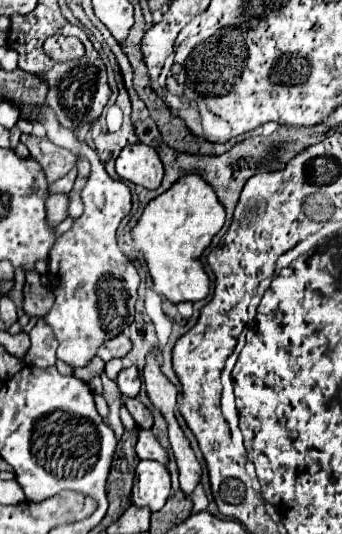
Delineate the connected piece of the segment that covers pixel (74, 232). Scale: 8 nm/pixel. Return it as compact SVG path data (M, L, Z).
M44 104L22 112L32 124L46 124L46 136L56 145L67 148L75 155L86 156L92 164L94 174L88 176L88 182L82 190L84 214L72 224L68 232L64 232L54 248L50 250L48 260L48 278L50 288L56 296L52 310L44 316L44 320L52 326L60 346L56 358L66 362L72 368L86 366L98 352L98 348L118 336L126 326L134 320L134 304L136 304L136 290L140 284L140 276L134 264L120 252L116 242L116 230L132 210L132 196L124 182L112 180L104 170L98 154L85 142L74 138L72 132L66 132L54 116L54 112Z

